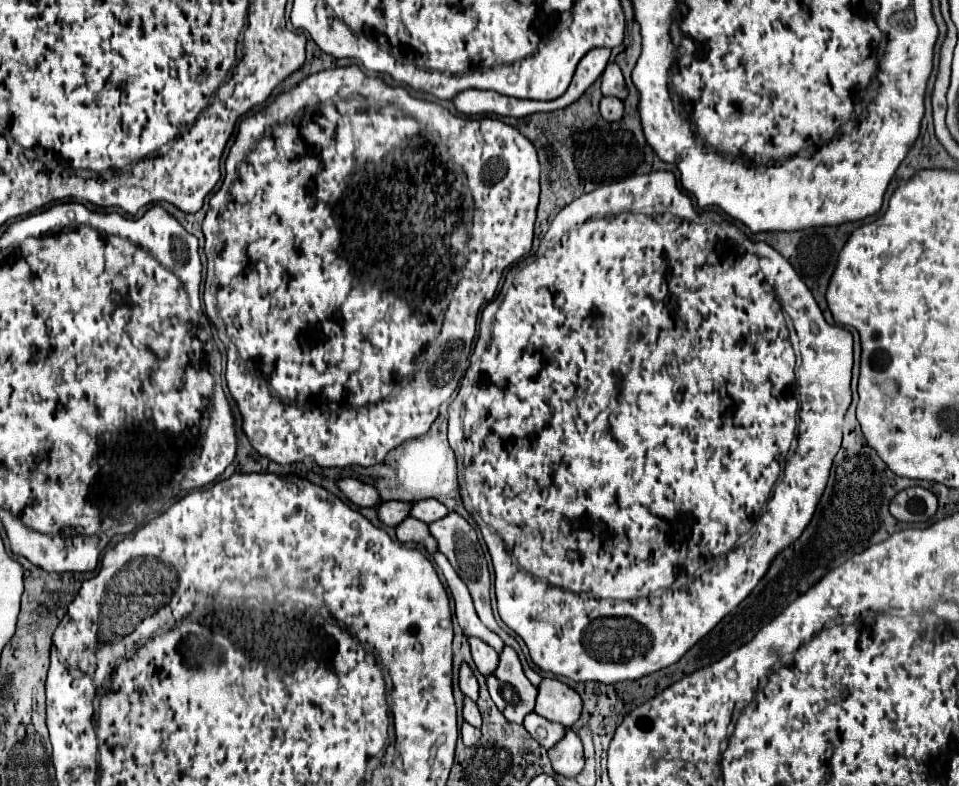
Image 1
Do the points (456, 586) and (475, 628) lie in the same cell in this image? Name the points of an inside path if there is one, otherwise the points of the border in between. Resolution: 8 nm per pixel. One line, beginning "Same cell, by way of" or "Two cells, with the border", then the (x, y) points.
Same cell, by way of (469, 608)

